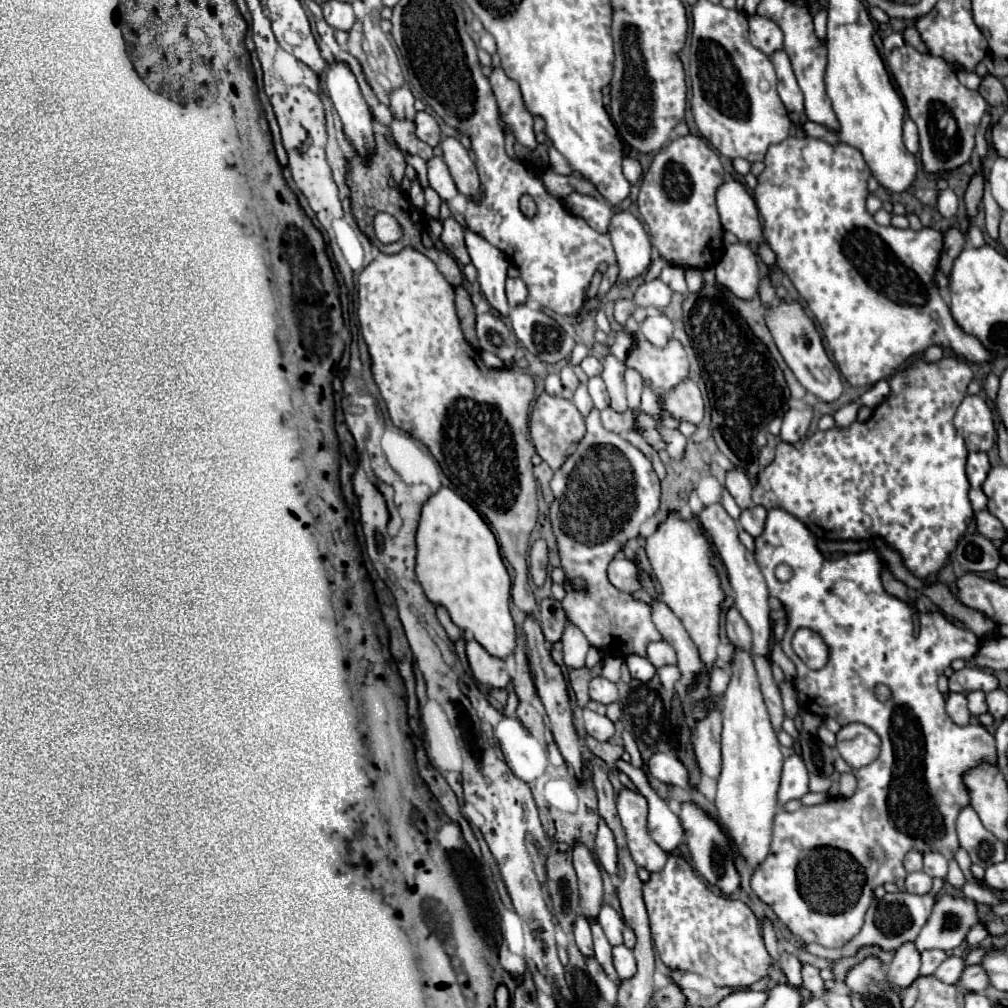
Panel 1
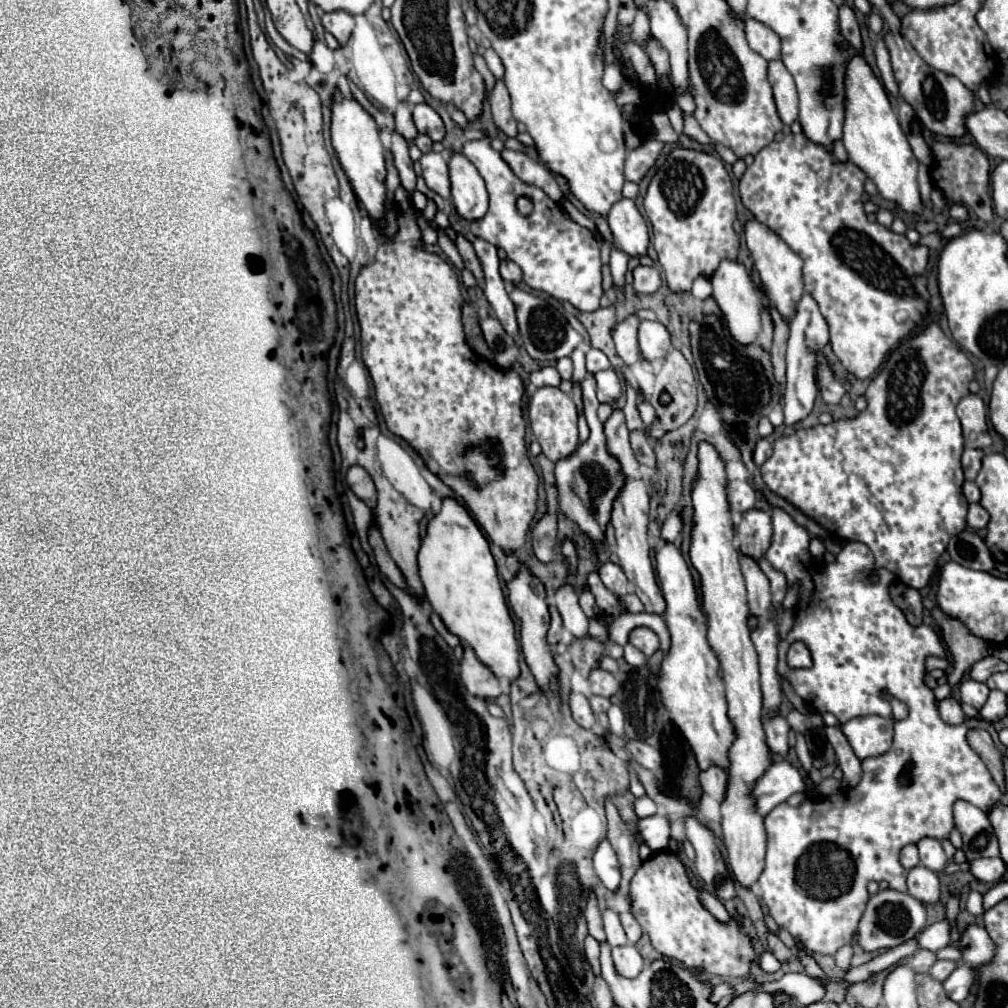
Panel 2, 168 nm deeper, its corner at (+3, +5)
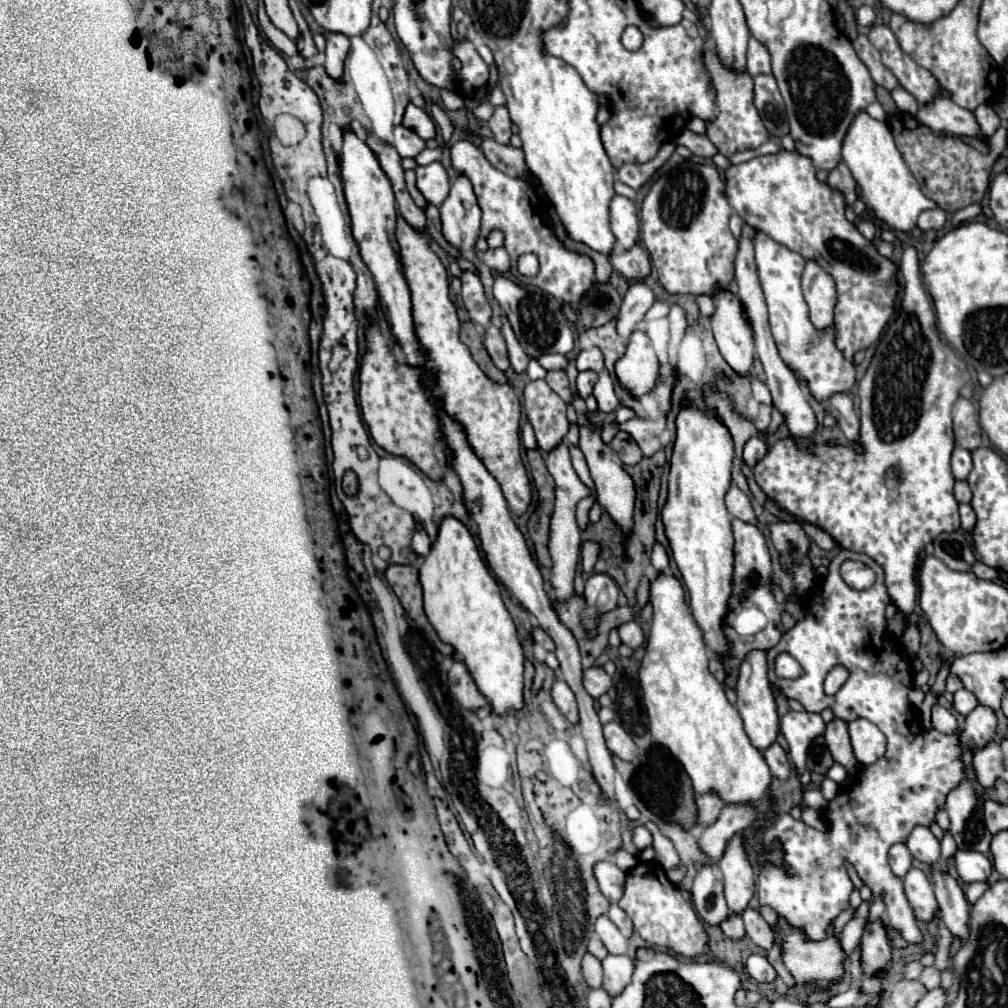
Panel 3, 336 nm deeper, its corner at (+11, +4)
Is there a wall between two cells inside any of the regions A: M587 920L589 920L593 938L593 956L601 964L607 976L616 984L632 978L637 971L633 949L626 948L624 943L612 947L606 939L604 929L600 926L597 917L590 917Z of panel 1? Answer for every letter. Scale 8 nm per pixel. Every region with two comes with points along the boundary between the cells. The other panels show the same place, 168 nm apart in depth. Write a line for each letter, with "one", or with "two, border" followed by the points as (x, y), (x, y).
A: two, border (612, 947), (612, 965), (620, 980)

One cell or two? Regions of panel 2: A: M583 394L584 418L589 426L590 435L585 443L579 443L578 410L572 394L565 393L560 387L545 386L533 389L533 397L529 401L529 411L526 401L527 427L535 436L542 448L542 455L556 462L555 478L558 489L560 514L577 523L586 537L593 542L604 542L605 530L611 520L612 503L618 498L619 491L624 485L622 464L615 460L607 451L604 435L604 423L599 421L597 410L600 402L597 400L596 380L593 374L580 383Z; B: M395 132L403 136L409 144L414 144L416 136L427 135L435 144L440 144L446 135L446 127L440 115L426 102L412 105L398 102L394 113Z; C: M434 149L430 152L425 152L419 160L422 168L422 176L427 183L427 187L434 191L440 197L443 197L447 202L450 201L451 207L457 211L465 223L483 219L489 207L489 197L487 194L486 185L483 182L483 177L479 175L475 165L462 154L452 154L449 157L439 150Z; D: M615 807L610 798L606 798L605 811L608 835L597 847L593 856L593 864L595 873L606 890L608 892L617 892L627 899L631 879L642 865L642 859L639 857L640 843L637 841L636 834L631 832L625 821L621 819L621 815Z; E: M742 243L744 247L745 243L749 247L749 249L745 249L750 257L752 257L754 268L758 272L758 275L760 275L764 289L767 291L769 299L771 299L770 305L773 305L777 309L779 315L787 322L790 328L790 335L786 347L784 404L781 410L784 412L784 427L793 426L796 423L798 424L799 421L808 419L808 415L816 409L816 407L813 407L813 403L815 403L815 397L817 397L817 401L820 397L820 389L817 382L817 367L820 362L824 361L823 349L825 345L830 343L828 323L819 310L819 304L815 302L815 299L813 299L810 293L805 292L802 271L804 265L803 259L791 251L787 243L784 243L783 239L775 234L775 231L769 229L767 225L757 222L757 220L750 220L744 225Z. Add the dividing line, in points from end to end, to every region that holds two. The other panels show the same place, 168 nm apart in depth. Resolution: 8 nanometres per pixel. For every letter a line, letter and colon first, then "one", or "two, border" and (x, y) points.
A: two, border (580, 443), (569, 455), (555, 461)
B: two, border (413, 105), (411, 107), (411, 117), (414, 127), (420, 133)
C: two, border (449, 157), (447, 165), (450, 200)
D: two, border (606, 837), (619, 863), (621, 877), (617, 891)
E: two, border (804, 291), (797, 303), (795, 314), (790, 324)

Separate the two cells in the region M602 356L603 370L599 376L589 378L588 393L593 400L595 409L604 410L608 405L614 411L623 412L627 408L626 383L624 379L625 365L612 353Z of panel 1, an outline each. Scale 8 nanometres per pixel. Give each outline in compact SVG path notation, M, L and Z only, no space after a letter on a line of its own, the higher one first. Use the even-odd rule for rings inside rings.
M606 352L606 358L602 356L603 370L599 375L610 397L610 407L614 411L623 412L627 408L626 383L624 379L625 365L612 353Z
M593 376L587 382L588 393L593 400L595 409L598 411L604 410L610 404L610 397L607 392L605 382L600 376Z

